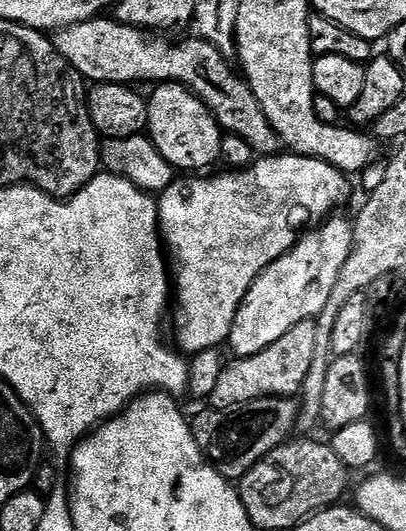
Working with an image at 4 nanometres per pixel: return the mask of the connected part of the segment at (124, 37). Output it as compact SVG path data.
M96 17L58 28L54 32L53 42L57 53L84 80L96 83L123 83L139 85L142 79L151 79L155 75L155 59L143 55L144 32L138 27L120 23L114 17Z

